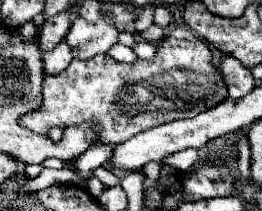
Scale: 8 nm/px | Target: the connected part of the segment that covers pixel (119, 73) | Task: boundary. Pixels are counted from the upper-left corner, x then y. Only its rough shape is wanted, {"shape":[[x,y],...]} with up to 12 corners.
{"shape":[[164,32],[152,60],[74,58],[22,126],[94,120],[116,146],[226,98],[206,42]]}

